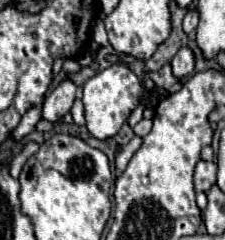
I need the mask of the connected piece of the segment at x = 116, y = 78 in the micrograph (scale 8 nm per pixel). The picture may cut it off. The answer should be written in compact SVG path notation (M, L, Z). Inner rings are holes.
M117 63L111 65L97 75L93 75L83 85L83 105L85 105L85 117L87 117L87 129L97 139L109 139L113 137L121 125L129 119L131 111L145 99L145 89L141 85L141 79L129 71L129 67Z

